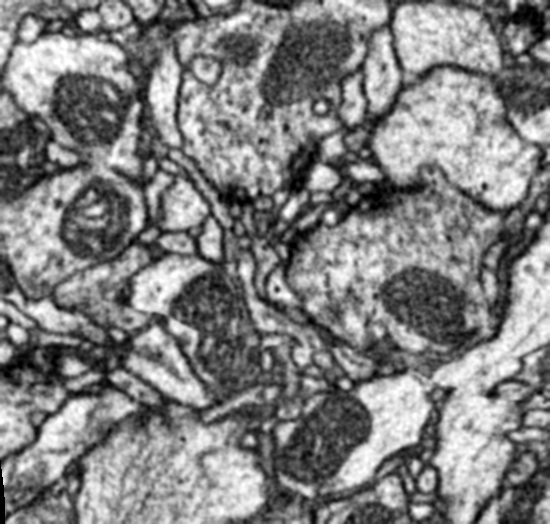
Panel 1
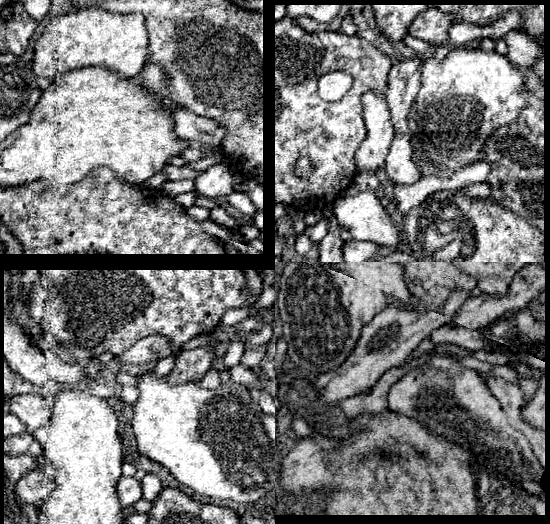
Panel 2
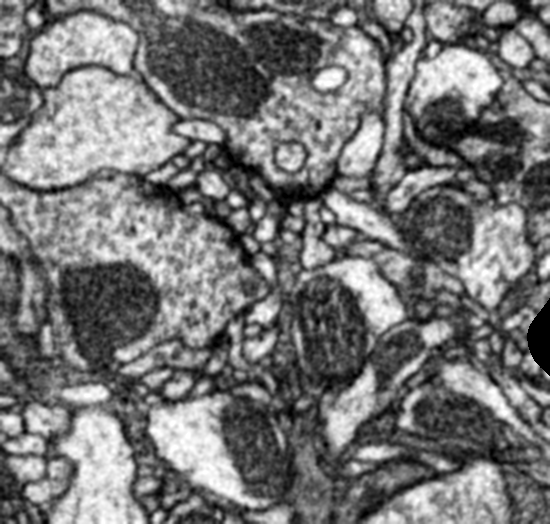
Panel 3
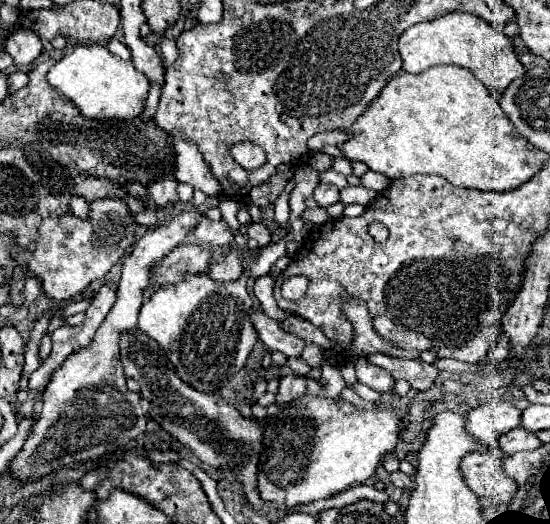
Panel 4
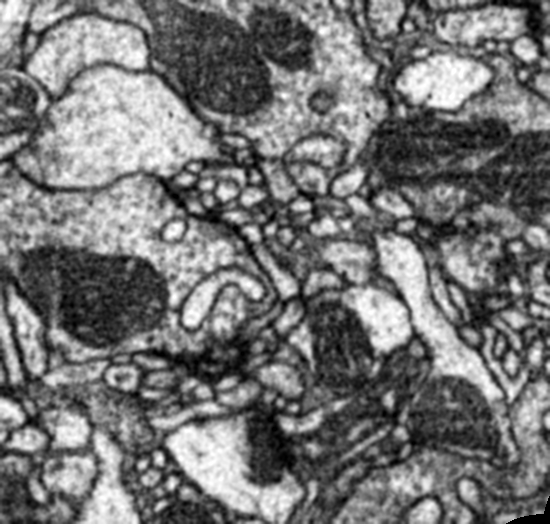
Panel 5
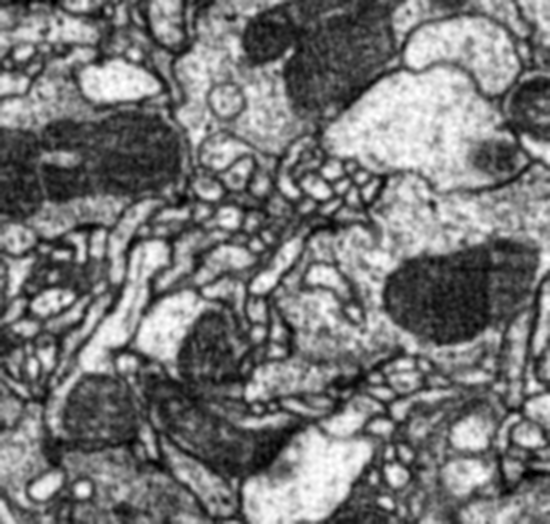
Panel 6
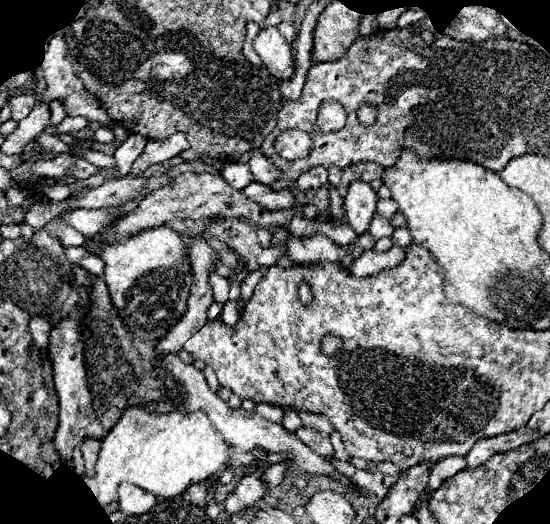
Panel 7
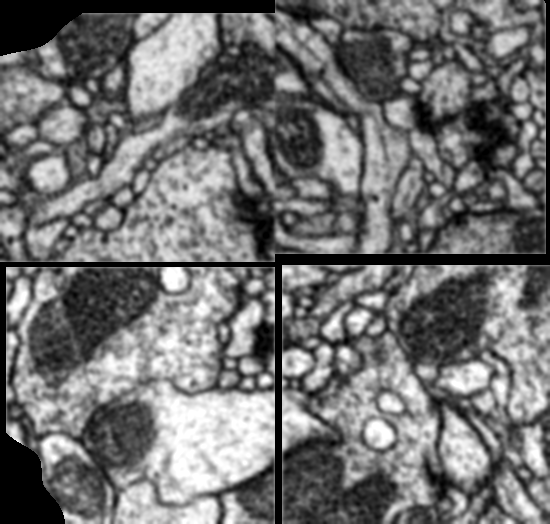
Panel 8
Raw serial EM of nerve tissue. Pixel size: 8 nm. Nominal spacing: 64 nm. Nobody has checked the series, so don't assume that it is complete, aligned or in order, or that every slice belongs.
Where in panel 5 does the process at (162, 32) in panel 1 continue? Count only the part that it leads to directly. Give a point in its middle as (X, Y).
(345, 185)

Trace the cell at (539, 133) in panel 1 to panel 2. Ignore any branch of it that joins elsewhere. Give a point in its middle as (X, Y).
(3, 98)

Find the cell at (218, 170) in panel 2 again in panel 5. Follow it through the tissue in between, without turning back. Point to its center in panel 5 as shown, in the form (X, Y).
(225, 191)

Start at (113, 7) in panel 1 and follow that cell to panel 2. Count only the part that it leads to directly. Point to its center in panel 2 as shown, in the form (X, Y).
(432, 26)

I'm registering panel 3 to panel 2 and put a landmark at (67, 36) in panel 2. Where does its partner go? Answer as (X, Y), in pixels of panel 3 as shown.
(60, 39)

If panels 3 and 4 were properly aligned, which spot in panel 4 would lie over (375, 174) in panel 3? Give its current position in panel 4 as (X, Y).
(171, 174)

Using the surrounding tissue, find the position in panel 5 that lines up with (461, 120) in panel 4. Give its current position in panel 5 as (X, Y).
(88, 120)

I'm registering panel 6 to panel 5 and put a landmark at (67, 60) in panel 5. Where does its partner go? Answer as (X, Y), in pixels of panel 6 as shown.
(482, 60)

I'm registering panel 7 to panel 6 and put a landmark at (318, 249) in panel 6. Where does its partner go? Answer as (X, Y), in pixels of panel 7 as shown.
(318, 269)

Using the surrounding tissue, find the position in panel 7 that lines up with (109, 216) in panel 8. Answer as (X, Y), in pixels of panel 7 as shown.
(317, 431)

